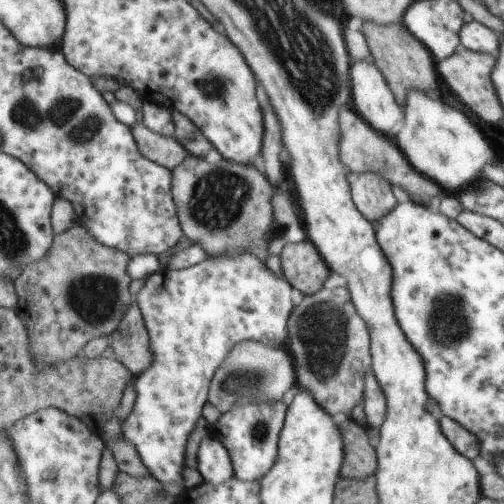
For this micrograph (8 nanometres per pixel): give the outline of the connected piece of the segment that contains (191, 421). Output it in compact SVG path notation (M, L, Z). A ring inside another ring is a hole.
M247 251L234 257L230 253L211 257L189 270L163 269L145 280L145 286L137 294L137 303L150 332L154 363L137 376L135 406L123 421L122 436L134 445L143 465L159 482L184 486L182 470L189 434L197 426L205 402L209 402L211 380L231 348L243 340L277 348L288 342L287 320L295 307L291 294L293 286L285 276L277 276L267 268L263 259Z

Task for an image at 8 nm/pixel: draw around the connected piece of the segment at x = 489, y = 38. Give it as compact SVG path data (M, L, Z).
M471 19L458 33L459 47L497 56L499 36L484 24Z

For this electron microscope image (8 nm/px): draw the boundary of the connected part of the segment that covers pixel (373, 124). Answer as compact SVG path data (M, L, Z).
M373 60L353 61L350 75L353 84L353 102L361 117L373 130L379 130L379 134L395 138L403 122L402 108L395 102L393 93Z

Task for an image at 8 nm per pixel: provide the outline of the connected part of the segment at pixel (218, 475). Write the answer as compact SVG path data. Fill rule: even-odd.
M223 443L209 444L209 450L200 446L196 461L204 480L211 484L221 484L236 476L230 452ZM209 452L213 452L213 456Z

